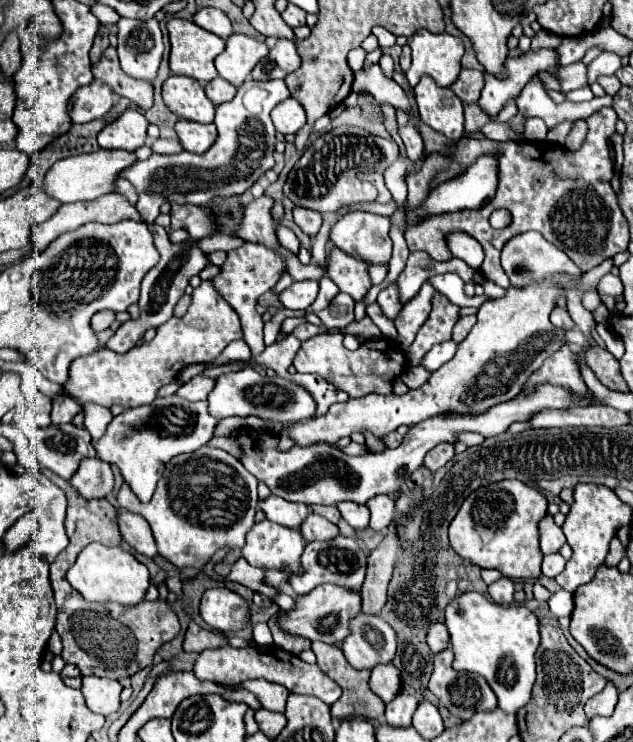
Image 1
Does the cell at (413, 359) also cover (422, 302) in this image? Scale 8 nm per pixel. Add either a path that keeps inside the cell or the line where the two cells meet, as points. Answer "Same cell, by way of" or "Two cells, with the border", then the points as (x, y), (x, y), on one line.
Two cells, with the border (405, 352), (414, 342), (417, 332), (425, 323), (425, 320), (428, 320), (429, 312), (432, 310), (433, 296), (437, 292)

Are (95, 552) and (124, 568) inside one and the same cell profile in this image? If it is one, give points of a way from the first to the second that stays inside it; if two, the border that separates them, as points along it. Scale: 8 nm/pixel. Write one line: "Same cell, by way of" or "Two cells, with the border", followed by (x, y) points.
Same cell, by way of (107, 568)

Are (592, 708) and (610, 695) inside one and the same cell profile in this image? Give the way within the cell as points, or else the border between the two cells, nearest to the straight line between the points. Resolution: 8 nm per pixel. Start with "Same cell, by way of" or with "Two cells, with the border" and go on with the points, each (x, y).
Same cell, by way of (600, 701)

